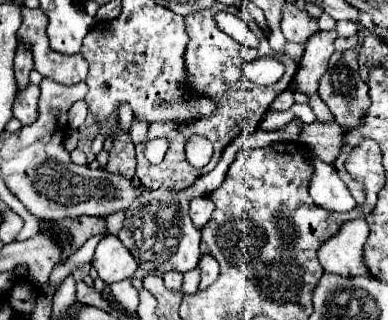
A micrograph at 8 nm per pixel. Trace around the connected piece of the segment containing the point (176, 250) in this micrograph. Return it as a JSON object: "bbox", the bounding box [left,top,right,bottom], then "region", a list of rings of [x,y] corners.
{"bbox":[120,121,298,275],"region":[[[290,121],[288,127],[284,127],[282,131],[276,133],[266,133],[262,129],[250,133],[250,135],[240,135],[236,137],[222,153],[220,163],[206,175],[198,177],[198,181],[194,181],[188,189],[184,191],[168,191],[168,189],[154,189],[148,191],[144,195],[140,195],[130,209],[126,209],[126,219],[124,219],[124,227],[120,231],[120,241],[130,249],[130,253],[136,257],[138,265],[146,271],[146,273],[158,273],[164,275],[164,271],[192,271],[198,261],[200,261],[200,229],[194,227],[192,219],[188,217],[188,203],[192,197],[200,197],[200,195],[208,195],[212,193],[218,185],[222,185],[228,167],[232,165],[234,157],[238,155],[240,149],[246,147],[264,147],[264,145],[272,145],[278,141],[298,141],[298,121]]]}

